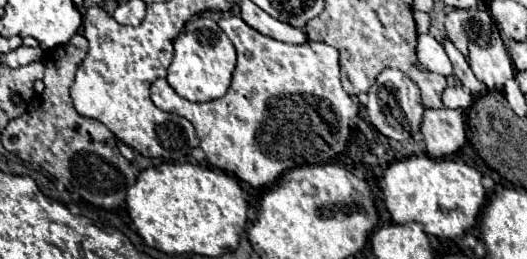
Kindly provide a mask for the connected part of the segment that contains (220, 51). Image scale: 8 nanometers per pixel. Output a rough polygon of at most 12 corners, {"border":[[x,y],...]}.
{"border":[[209,17],[173,41],[167,83],[201,103],[231,85],[235,47]]}

